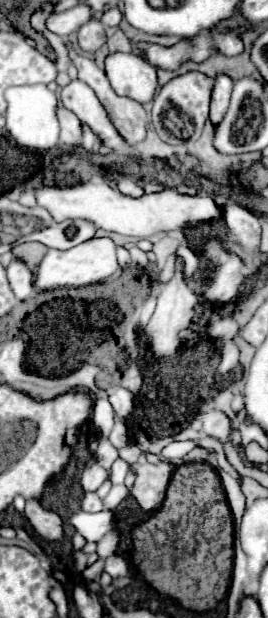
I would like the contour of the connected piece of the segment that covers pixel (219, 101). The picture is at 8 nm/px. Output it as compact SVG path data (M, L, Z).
M217 76L215 90L213 90L213 96L211 96L211 114L209 114L209 122L213 126L219 126L223 116L227 114L229 100L231 100L231 90L233 88L225 88L225 76Z

